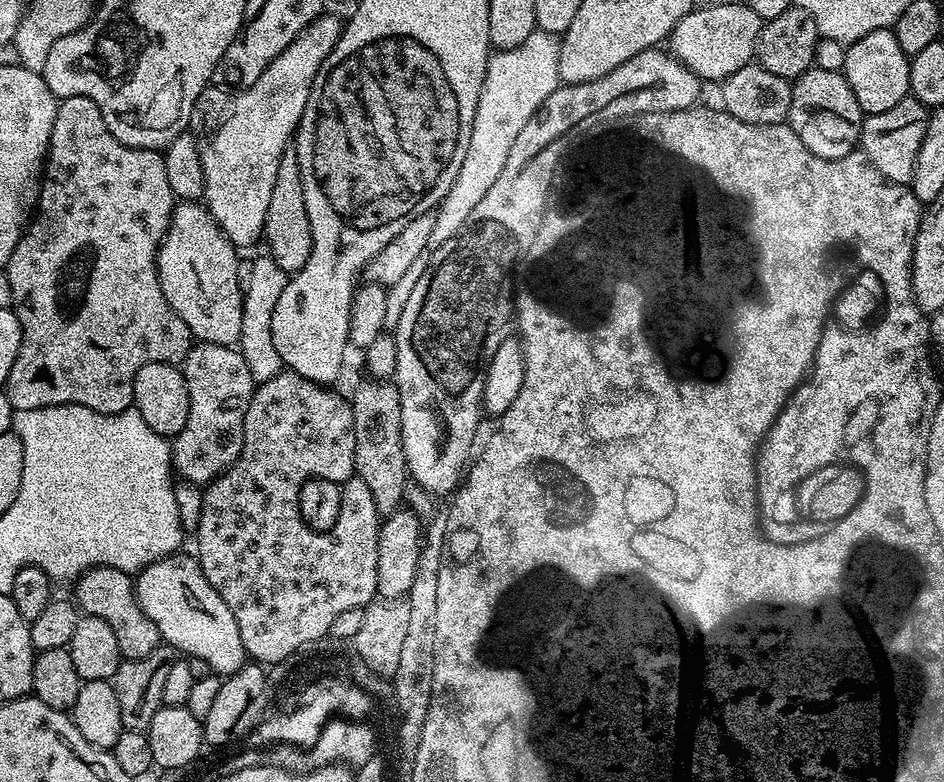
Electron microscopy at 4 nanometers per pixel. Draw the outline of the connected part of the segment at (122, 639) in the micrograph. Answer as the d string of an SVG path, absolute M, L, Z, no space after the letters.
M90 568L75 581L75 603L85 616L102 618L114 630L114 638L118 638L118 650L126 660L146 658L155 648L161 647L160 631L142 610L136 600L134 580L131 575L117 568Z

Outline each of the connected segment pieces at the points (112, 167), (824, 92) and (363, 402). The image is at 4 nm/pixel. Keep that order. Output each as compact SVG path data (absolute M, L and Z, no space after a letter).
M66 96L57 103L54 130L50 134L48 154L42 165L38 207L30 223L25 227L24 235L14 246L14 254L10 254L6 269L12 291L11 309L16 313L22 326L22 342L18 358L14 358L14 366L10 366L10 374L6 383L2 385L2 390L16 412L59 404L77 404L102 414L118 414L133 407L132 379L146 362L166 362L177 366L184 363L188 352L193 348L194 337L186 322L182 322L182 318L174 314L170 302L166 302L166 294L162 294L160 275L156 269L156 253L159 252L160 244L168 233L173 207L174 197L170 190L170 181L166 179L164 158L159 151L150 148L131 148L118 142L118 138L110 134L102 118L102 110L98 110L98 106L90 102L90 98Z
M811 67L797 76L792 86L790 114L786 121L788 127L802 138L802 146L818 158L837 160L846 154L857 151L860 143L862 113L854 90L846 82L843 71L822 70Z
M364 378L350 395L354 418L354 472L370 489L381 517L401 507L404 487L410 484L402 450L402 406L391 379Z

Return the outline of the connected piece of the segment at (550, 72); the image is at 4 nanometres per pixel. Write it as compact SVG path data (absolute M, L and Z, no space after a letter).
M532 32L526 42L517 48L496 50L489 55L486 66L486 78L482 82L482 94L478 98L478 110L474 114L474 130L470 130L470 146L466 146L466 158L462 158L462 170L454 178L454 186L438 205L435 213L434 234L430 234L429 245L446 242L446 238L457 236L464 223L470 218L470 210L482 202L486 190L494 186L502 166L506 166L506 157L514 138L522 134L522 126L540 109L542 102L560 87L560 40L551 32Z

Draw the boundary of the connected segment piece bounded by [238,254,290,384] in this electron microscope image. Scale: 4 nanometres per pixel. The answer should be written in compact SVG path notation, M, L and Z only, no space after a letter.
M262 254L262 257L253 259L249 287L243 292L242 330L238 341L238 349L243 356L255 383L261 384L283 371L283 364L275 349L270 333L270 320L273 318L274 306L278 297L285 289L286 282L290 279L272 257Z

